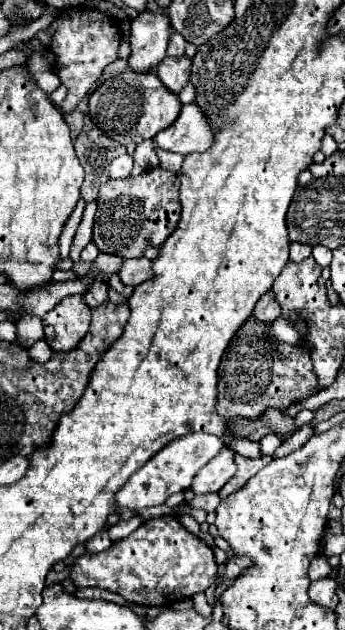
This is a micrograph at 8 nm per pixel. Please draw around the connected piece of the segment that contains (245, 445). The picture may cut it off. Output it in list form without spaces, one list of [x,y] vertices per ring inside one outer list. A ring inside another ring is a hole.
[[[231,439],[229,445],[235,449],[235,453],[243,455],[243,457],[259,457],[259,445],[251,443],[249,439]]]

